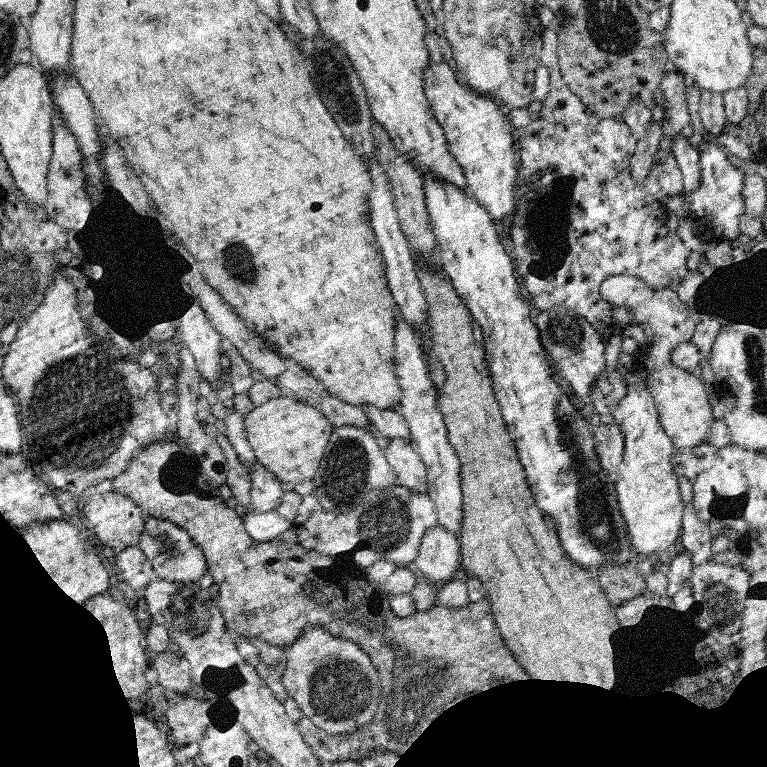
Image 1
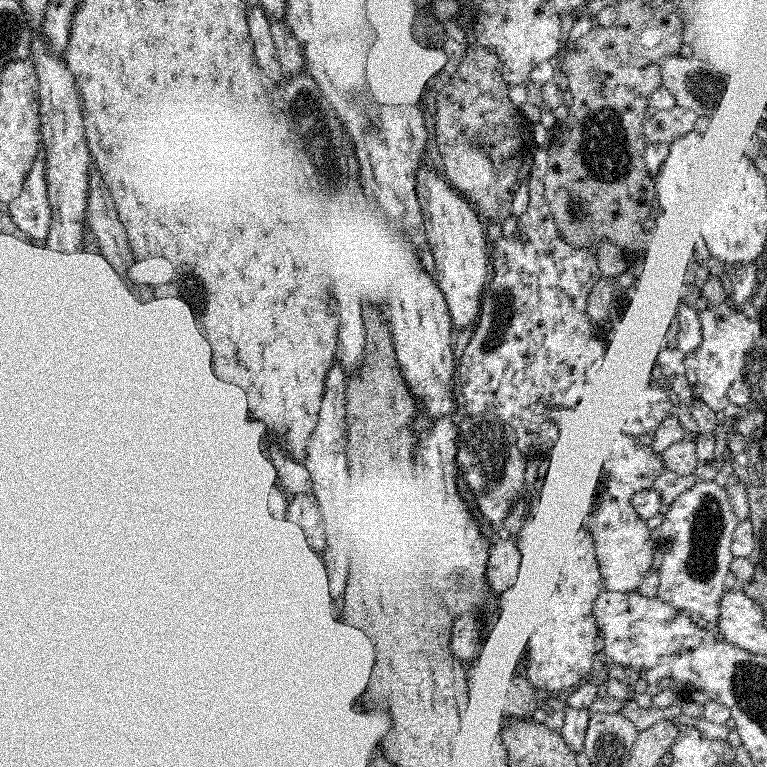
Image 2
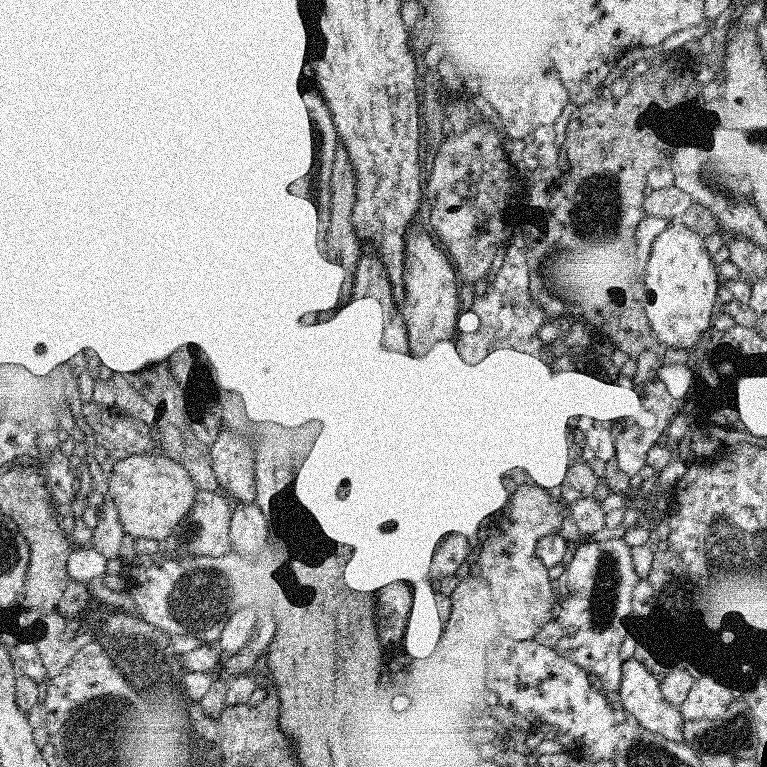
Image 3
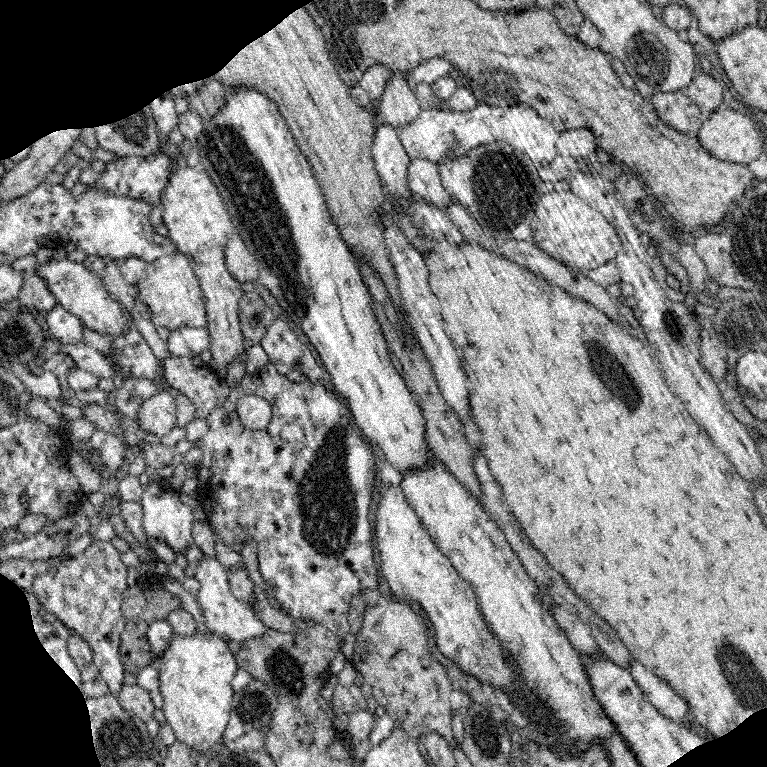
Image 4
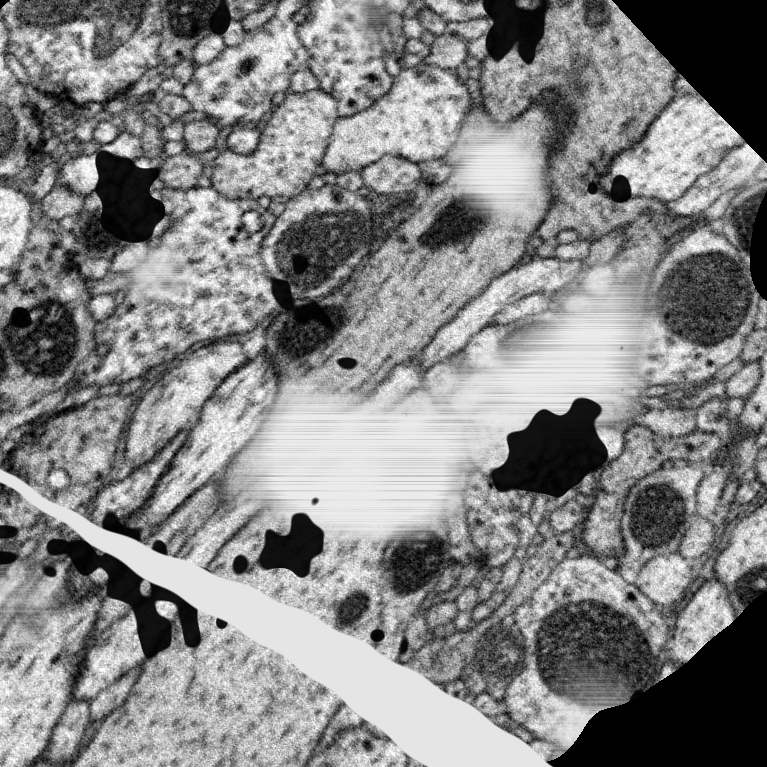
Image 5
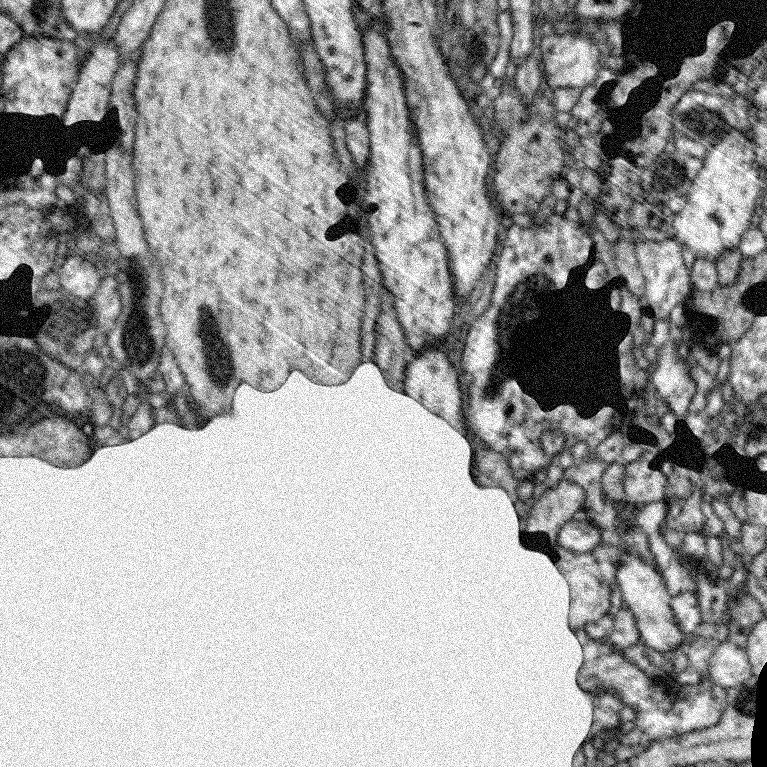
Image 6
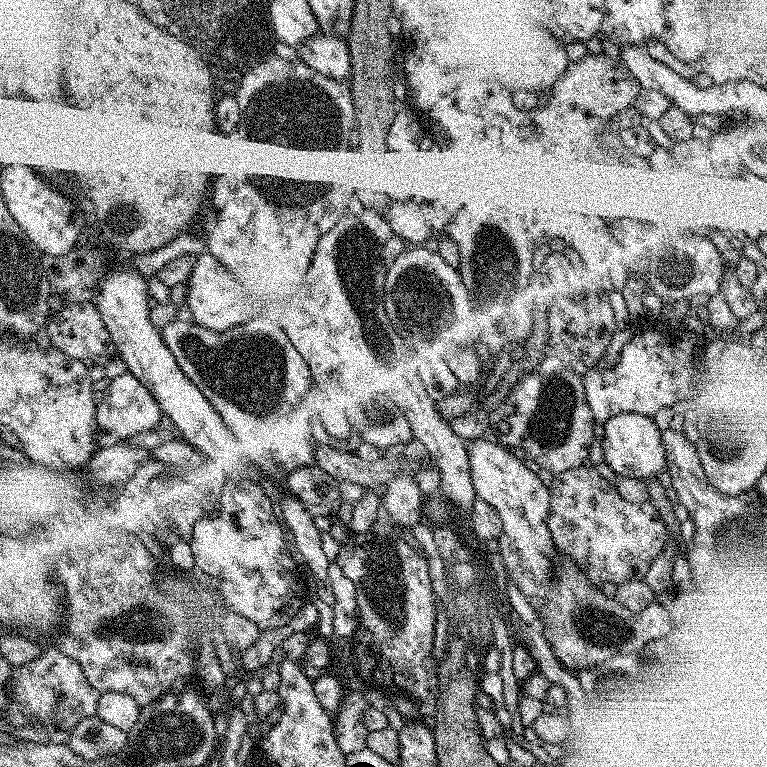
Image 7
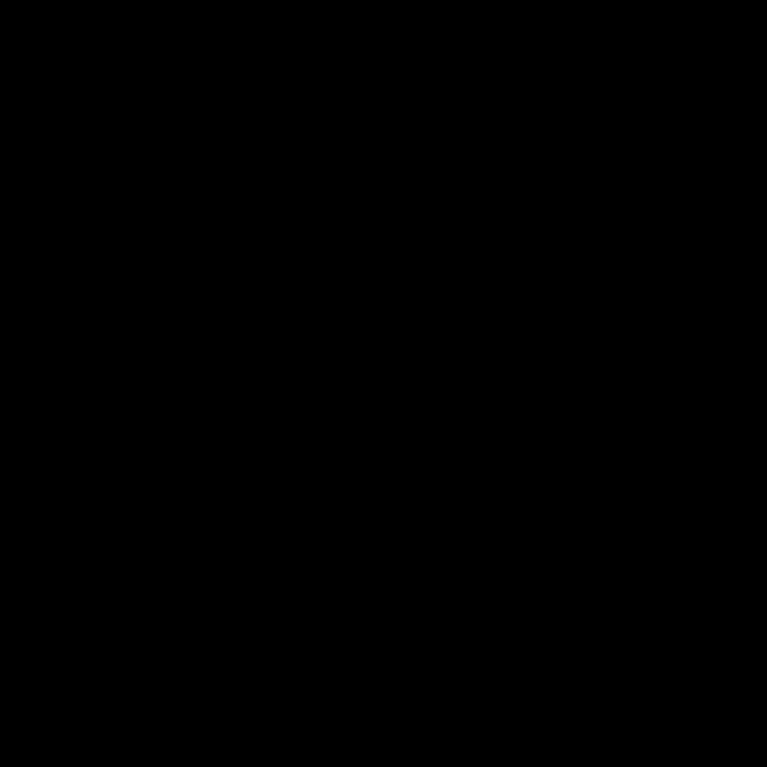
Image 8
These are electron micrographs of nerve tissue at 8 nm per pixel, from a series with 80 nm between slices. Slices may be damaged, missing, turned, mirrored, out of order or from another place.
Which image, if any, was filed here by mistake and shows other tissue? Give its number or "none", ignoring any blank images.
7

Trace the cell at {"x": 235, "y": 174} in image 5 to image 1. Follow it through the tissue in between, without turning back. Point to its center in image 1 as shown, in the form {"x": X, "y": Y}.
{"x": 683, "y": 405}

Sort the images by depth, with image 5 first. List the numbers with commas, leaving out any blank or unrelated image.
5, 3, 2, 1, 4, 6

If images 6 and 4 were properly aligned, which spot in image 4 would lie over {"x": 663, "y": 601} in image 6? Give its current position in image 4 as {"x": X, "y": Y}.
{"x": 87, "y": 316}

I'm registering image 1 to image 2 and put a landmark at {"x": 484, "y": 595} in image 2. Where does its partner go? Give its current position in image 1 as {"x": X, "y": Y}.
{"x": 591, "y": 485}

